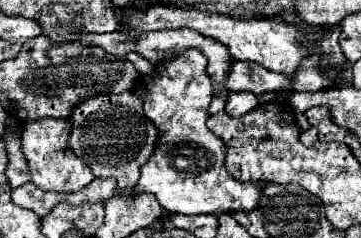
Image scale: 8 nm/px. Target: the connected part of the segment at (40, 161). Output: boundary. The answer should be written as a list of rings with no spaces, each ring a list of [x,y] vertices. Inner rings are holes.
[[[38,119],[36,123],[26,123],[22,133],[22,153],[28,161],[32,183],[44,191],[72,193],[94,179],[90,169],[68,149],[68,119]],[[42,145],[48,147],[42,151]]]

